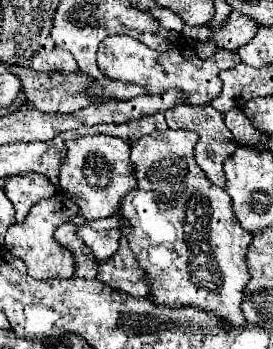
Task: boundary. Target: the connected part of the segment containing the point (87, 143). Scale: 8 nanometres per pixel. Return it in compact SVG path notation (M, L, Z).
M83 136L67 142L67 158L61 164L59 172L59 182L61 190L79 206L79 212L87 220L97 220L97 218L107 218L119 212L119 200L125 198L127 192L131 192L137 182L135 182L135 172L129 160L129 144L123 142L121 138L115 136Z

